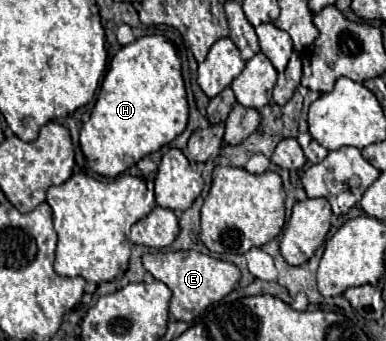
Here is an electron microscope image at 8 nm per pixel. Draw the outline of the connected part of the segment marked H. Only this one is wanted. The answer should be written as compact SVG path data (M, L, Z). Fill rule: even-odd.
M142 36L122 46L110 60L92 116L80 130L80 146L96 174L116 178L140 158L180 136L186 122L188 102L180 56L164 36Z

